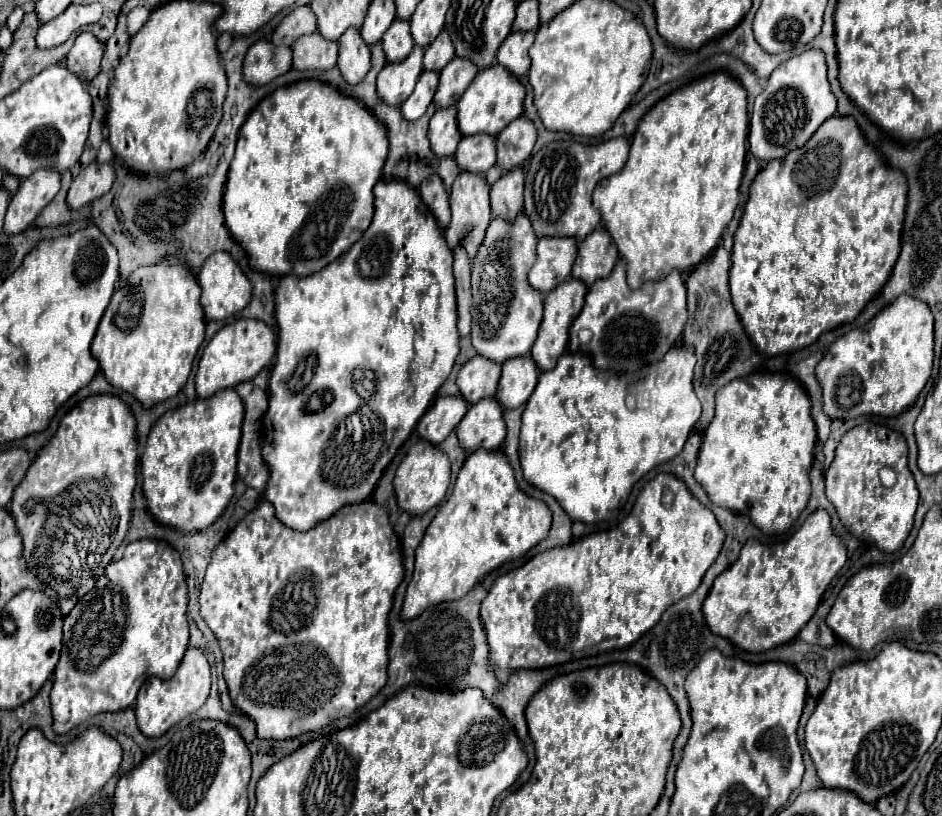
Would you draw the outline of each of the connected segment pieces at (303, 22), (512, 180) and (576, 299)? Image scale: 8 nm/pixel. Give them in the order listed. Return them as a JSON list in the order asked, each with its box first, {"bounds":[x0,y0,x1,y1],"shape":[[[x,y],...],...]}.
[{"bounds":[271,5,317,45],"shape":[[[309,5],[293,9],[273,31],[271,43],[273,45],[293,45],[295,39],[301,35],[311,35],[317,31],[317,19]]]},{"bounds":[491,167,523,221],"shape":[[[515,167],[507,171],[497,183],[491,185],[491,209],[493,217],[515,221],[523,213],[523,169]]]},{"bounds":[531,279,587,371],"shape":[[[567,279],[567,281],[563,281],[563,285],[555,287],[551,293],[547,293],[543,297],[543,321],[541,321],[541,327],[539,327],[537,341],[531,349],[531,357],[533,357],[539,371],[551,369],[555,365],[555,361],[567,351],[569,327],[575,321],[575,317],[579,315],[583,303],[585,303],[585,293],[587,293],[587,287],[583,285],[583,281]]]}]

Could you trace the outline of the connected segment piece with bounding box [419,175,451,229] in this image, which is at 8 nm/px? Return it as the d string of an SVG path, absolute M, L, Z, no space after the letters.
M431 175L421 183L419 193L421 193L421 199L429 205L431 213L435 215L441 229L447 229L447 225L451 221L451 209L449 209L449 195L445 191L443 181L439 177Z

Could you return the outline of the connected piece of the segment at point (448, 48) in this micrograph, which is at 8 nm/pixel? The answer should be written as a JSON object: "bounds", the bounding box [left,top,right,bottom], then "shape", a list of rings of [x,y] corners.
{"bounds":[423,31,455,71],"shape":[[[441,31],[439,37],[429,47],[425,47],[423,71],[441,71],[453,57],[455,49],[451,45],[451,39],[447,37],[445,31]]]}

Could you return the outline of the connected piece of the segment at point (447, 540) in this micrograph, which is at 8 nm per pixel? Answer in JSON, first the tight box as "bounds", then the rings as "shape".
{"bounds":[401,449,551,621],"shape":[[[477,449],[467,455],[453,493],[439,507],[415,551],[415,571],[407,585],[401,619],[411,621],[423,609],[443,601],[465,597],[489,571],[523,557],[543,541],[551,529],[549,507],[525,495],[513,477],[513,469],[503,451]]]}

